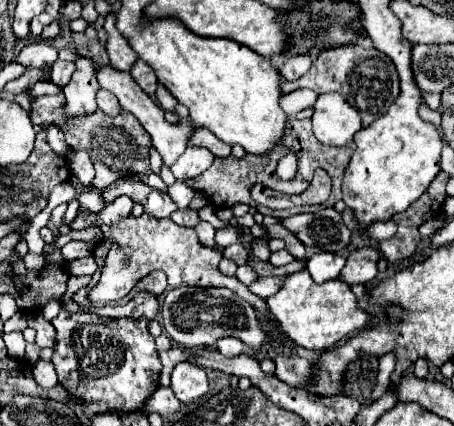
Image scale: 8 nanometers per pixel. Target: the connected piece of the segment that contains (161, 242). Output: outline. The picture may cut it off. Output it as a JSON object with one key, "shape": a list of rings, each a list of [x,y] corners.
{"shape":[[[142,214],[140,218],[128,216],[116,226],[106,226],[100,222],[100,228],[104,236],[112,238],[114,244],[105,259],[99,282],[94,288],[88,290],[88,298],[94,302],[112,302],[126,296],[140,278],[150,274],[152,270],[162,270],[168,276],[168,286],[200,286],[200,288],[210,288],[210,286],[222,286],[230,288],[236,296],[242,296],[256,312],[260,312],[260,318],[264,318],[264,308],[266,298],[260,298],[248,290],[236,276],[224,276],[218,270],[218,264],[222,260],[222,250],[202,246],[198,242],[198,236],[194,228],[178,226],[170,218],[152,218],[148,214]]]}

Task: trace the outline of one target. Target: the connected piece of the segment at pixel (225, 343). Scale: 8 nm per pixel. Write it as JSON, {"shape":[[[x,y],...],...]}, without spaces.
{"shape":[[[222,338],[222,340],[216,342],[216,348],[218,348],[218,352],[220,352],[222,356],[226,356],[226,358],[238,356],[238,354],[242,354],[242,352],[246,350],[246,346],[244,346],[240,340],[236,340],[236,338]]]}

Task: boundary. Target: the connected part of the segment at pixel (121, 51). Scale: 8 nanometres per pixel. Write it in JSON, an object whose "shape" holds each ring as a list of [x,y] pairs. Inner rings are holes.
{"shape":[[[110,12],[104,20],[104,28],[108,32],[108,42],[106,42],[106,50],[108,50],[108,56],[110,56],[110,64],[118,70],[126,70],[130,72],[132,70],[132,64],[136,64],[138,56],[136,52],[132,50],[132,46],[126,42],[126,36],[120,34],[116,30],[116,14]]]}

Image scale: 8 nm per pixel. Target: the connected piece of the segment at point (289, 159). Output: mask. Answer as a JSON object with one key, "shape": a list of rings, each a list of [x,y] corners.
{"shape":[[[288,152],[286,156],[282,156],[278,160],[278,168],[276,168],[276,174],[282,178],[282,180],[292,180],[298,172],[298,156],[296,152]]]}

